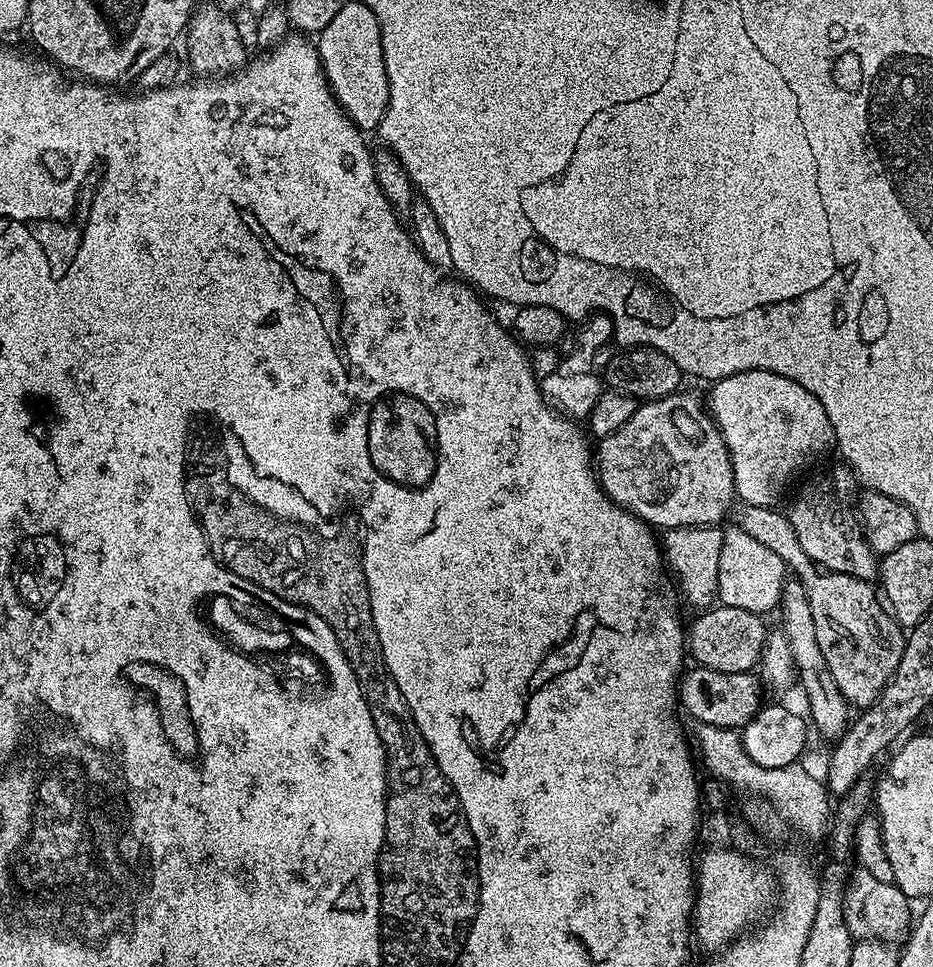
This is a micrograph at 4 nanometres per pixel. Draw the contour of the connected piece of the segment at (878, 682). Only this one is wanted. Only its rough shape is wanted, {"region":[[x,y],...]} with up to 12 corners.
{"region":[[783,511],[736,526],[806,590],[818,647],[853,709],[902,662],[905,629],[869,581],[812,559]]}

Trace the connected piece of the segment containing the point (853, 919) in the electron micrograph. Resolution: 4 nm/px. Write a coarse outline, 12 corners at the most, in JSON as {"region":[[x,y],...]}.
{"region":[[857,867],[844,893],[853,941],[900,946],[914,927],[909,897]]}

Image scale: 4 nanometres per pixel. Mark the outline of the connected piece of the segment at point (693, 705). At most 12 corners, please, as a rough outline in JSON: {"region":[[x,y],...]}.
{"region":[[687,669],[693,721],[742,730],[762,707],[755,673]]}

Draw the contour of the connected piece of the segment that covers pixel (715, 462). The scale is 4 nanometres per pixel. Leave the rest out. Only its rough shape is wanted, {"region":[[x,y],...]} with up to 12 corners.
{"region":[[677,390],[603,437],[613,504],[656,530],[737,499],[720,427]]}

